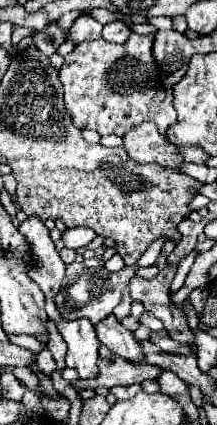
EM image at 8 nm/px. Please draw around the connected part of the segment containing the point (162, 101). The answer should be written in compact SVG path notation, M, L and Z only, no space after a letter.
M133 33L125 43L107 43L103 39L77 45L59 71L63 85L65 109L79 129L93 129L99 135L123 137L143 121L159 127L167 137L167 129L175 123L175 107L169 89L159 85L159 67L151 55L153 35Z

